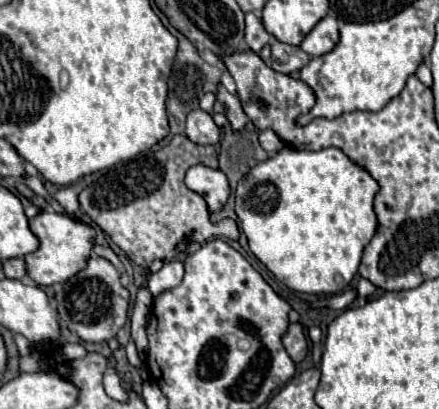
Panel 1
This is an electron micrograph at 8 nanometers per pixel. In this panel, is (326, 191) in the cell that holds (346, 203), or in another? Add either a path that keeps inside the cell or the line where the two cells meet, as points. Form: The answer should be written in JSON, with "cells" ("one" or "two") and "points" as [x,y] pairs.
{"cells":"one","points":[[330,186]]}

